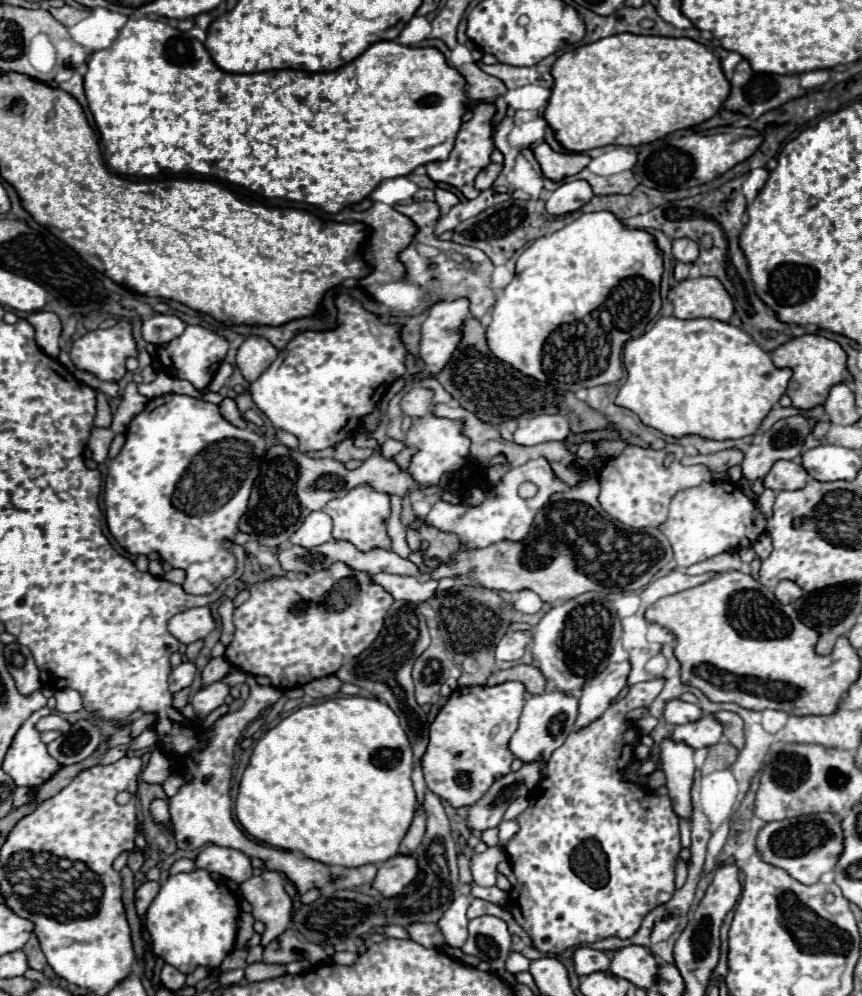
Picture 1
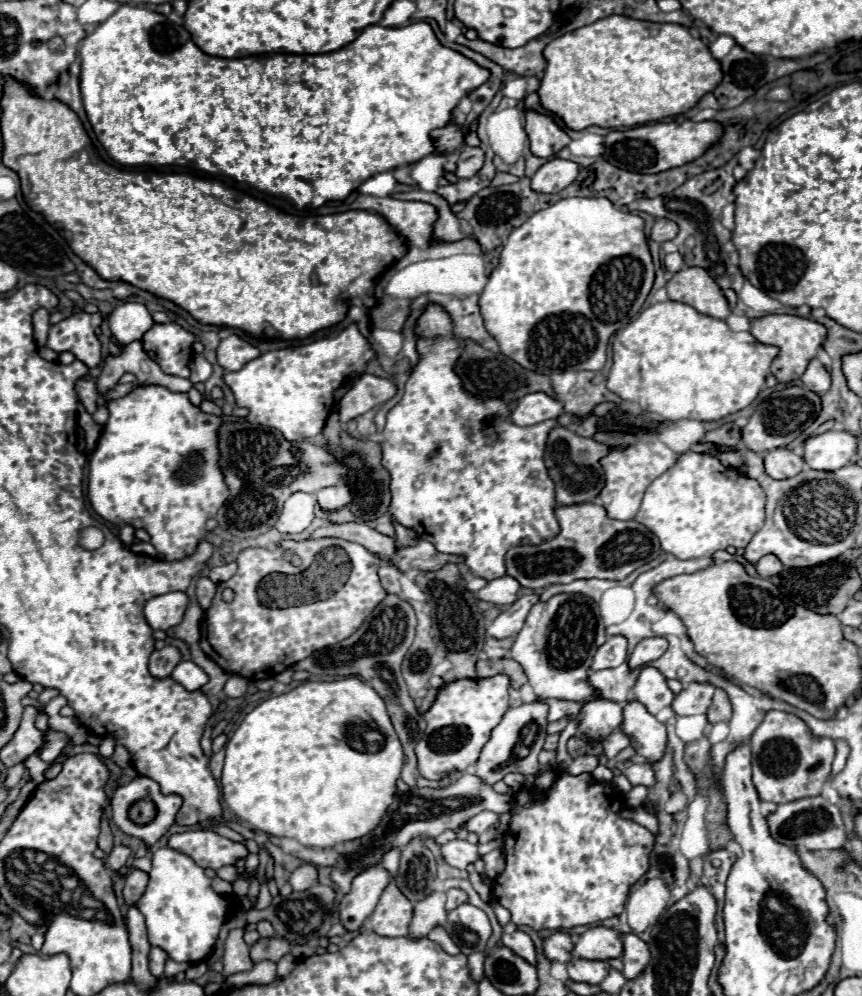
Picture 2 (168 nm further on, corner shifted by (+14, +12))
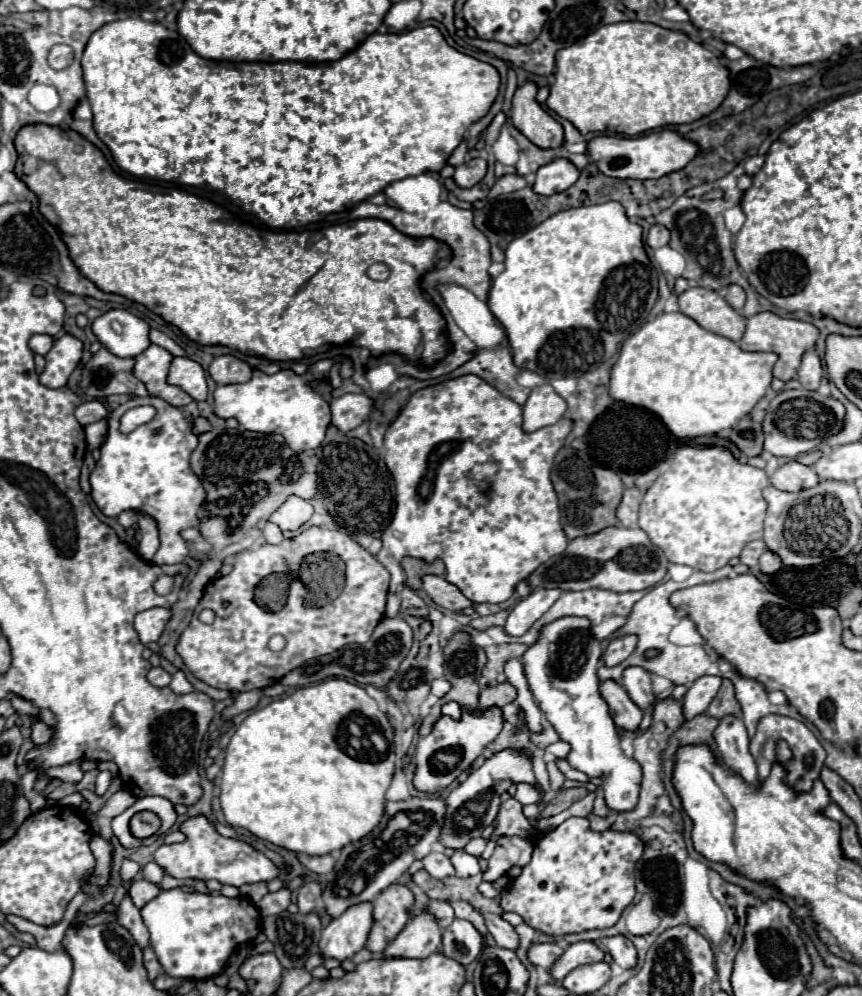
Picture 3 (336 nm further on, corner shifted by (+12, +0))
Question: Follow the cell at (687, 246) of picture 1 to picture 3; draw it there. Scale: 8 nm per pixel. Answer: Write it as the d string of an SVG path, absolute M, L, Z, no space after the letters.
M654 224L654 226L650 228L650 232L648 232L646 242L648 242L648 246L650 246L652 250L666 246L666 244L670 242L670 232L668 232L668 228L662 226L662 224Z

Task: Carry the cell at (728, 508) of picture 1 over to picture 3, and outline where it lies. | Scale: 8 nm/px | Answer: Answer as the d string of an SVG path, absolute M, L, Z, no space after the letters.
M682 446L678 448L678 452L674 454L674 464L650 486L650 490L644 494L642 498L642 504L640 504L640 518L638 518L638 526L650 536L650 542L658 548L662 548L662 552L666 554L666 558L672 562L672 564L686 564L690 568L696 568L696 570L702 570L702 572L712 572L712 570L718 570L722 566L726 566L732 558L740 556L742 548L752 542L752 540L758 540L762 538L762 532L764 532L764 518L766 518L766 500L762 498L762 490L770 484L768 476L764 470L760 468L754 468L754 466L748 466L748 464L740 464L726 448L722 446L710 446L710 448L692 448L692 446Z

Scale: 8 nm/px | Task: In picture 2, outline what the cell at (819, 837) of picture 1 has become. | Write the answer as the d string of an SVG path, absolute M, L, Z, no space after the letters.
M812 796L812 798L800 798L794 802L786 802L780 804L776 812L766 816L768 824L770 824L770 832L772 836L776 836L776 840L780 840L782 844L788 844L792 848L796 846L806 846L810 850L838 850L844 846L846 842L846 826L844 826L844 818L838 806L830 804L826 798L822 796Z

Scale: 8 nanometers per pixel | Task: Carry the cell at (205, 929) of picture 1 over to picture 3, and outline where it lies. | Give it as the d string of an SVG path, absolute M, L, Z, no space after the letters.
M180 886L160 890L160 894L140 912L150 932L150 946L154 948L164 972L176 978L202 980L220 974L228 956L240 944L254 940L260 932L260 914L248 898L186 892Z

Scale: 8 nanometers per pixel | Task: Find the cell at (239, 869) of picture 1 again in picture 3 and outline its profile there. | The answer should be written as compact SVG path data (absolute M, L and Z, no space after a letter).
M196 816L194 824L186 826L186 836L188 836L186 842L160 846L154 854L156 864L160 864L174 878L180 878L180 880L182 878L200 878L200 880L214 878L222 884L240 888L242 884L248 884L248 882L270 882L272 878L278 876L278 868L262 852L256 852L246 842L220 836L214 830L214 826L202 816Z

